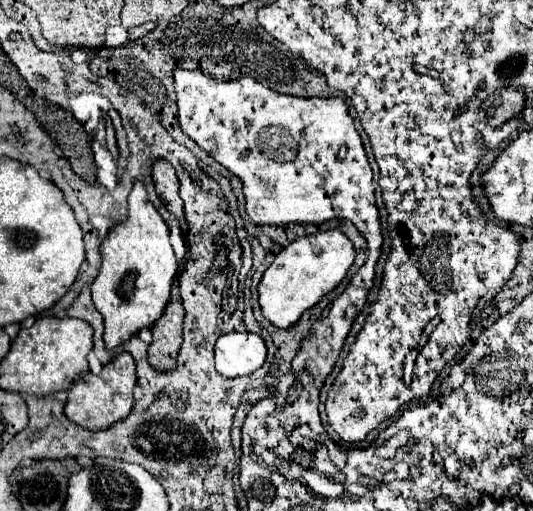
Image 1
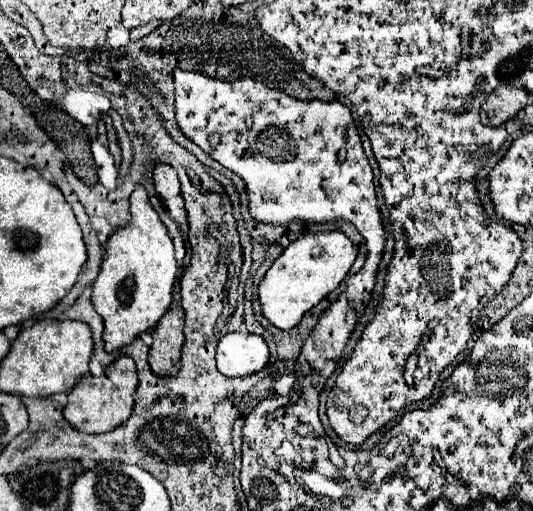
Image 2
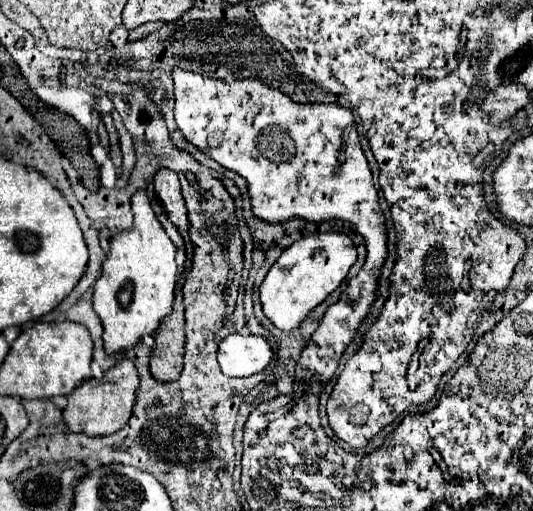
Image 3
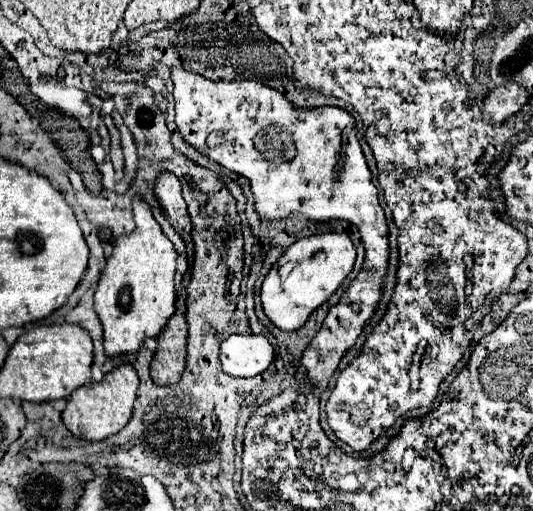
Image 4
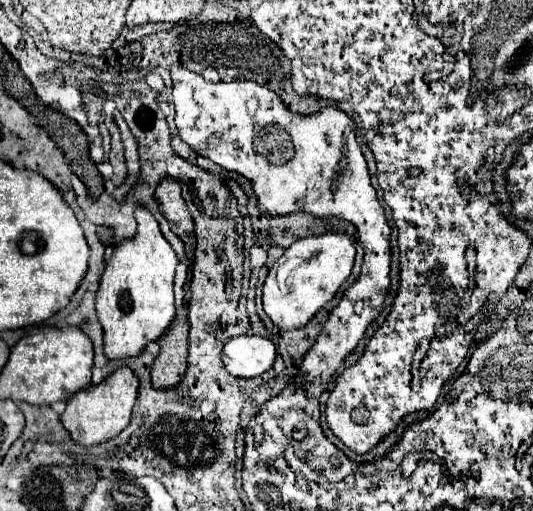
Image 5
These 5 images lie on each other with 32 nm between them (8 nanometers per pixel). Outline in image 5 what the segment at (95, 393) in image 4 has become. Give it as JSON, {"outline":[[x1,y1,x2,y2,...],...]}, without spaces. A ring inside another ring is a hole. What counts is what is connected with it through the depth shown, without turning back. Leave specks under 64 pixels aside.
{"outline":[[120,366,108,378,104,378,100,384,90,384,88,388,82,388,82,392,72,394,60,420,62,420,64,428,70,432,72,440,76,440,84,446,106,442,128,426,132,406,136,402,136,394,138,394,136,374,132,372,132,368]]}

